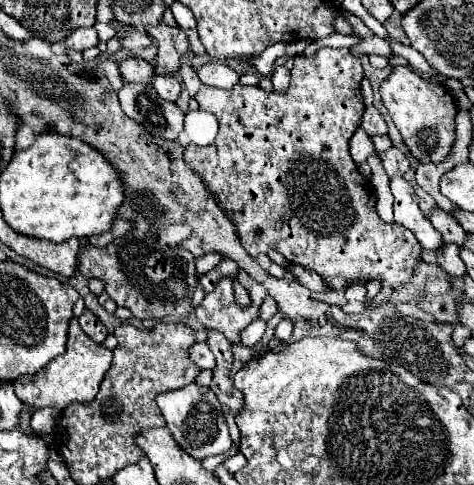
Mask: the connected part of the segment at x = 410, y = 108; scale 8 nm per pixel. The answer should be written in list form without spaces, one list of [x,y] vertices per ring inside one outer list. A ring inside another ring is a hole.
[[[393,67],[391,75],[381,83],[381,101],[415,159],[421,163],[441,163],[449,155],[455,141],[455,103],[447,91],[409,67]]]

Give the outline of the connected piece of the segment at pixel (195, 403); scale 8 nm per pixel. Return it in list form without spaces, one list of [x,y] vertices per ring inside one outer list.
[[[189,383],[181,389],[167,391],[159,395],[159,409],[167,421],[167,427],[177,441],[177,445],[189,453],[195,459],[205,459],[211,455],[221,455],[231,449],[229,429],[225,423],[225,415],[221,409],[221,403],[217,401],[215,393],[209,387],[201,387],[195,383]]]

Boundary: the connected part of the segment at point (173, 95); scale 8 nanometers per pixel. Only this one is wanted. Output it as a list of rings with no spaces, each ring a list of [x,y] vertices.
[[[157,75],[157,77],[153,77],[153,87],[167,101],[177,101],[177,97],[181,93],[181,83],[175,75]]]

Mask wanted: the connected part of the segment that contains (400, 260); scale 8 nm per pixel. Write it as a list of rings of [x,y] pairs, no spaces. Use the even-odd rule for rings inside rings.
[[[321,47],[313,57],[295,57],[291,85],[285,93],[265,93],[261,87],[247,87],[241,83],[229,91],[201,85],[195,99],[199,109],[213,113],[219,121],[219,135],[209,147],[189,143],[185,151],[187,165],[199,173],[217,195],[227,217],[237,227],[241,245],[251,257],[277,249],[291,263],[303,265],[325,277],[337,291],[345,291],[347,279],[371,281],[375,277],[385,279],[383,287],[401,287],[411,279],[413,267],[421,257],[419,241],[409,229],[379,219],[375,211],[375,189],[371,181],[357,171],[349,155],[349,139],[361,125],[365,113],[361,79],[361,59],[353,57],[349,49]]]

